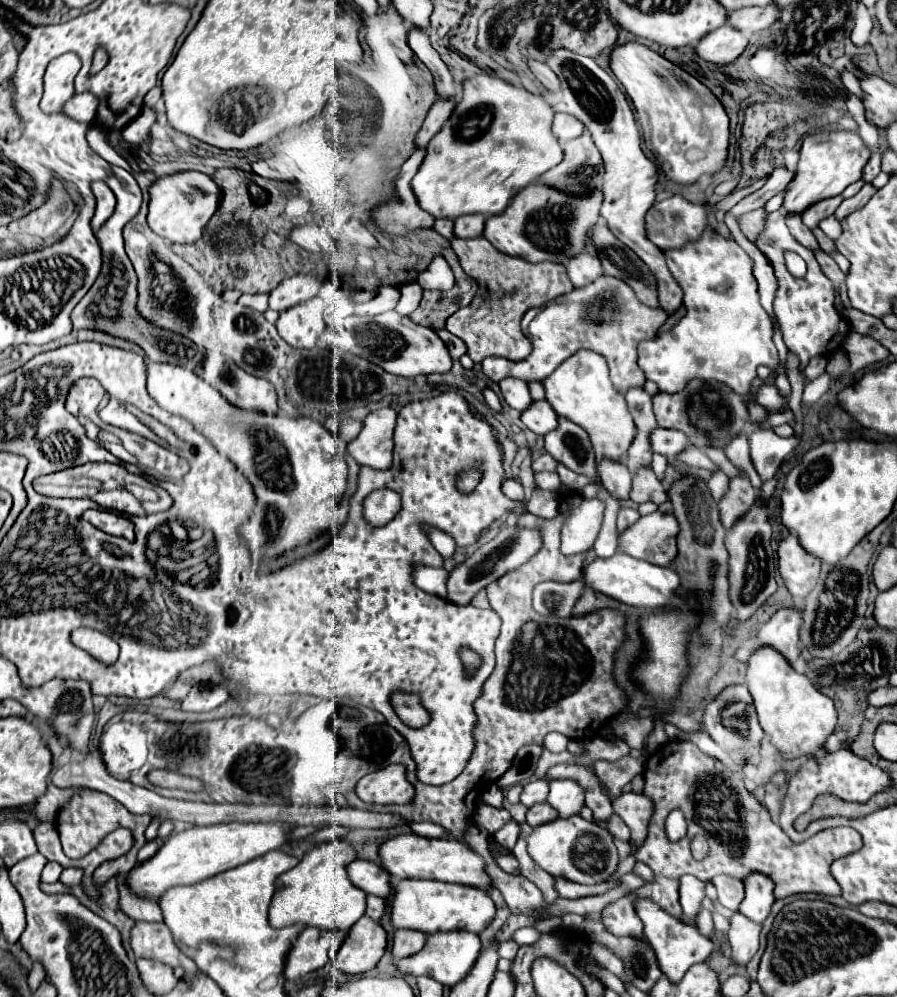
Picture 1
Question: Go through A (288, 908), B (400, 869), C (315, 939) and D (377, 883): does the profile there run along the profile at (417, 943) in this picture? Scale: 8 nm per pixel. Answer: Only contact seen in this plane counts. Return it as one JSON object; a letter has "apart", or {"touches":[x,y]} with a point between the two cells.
{"A":"apart","B":"apart","C":"apart","D":"apart"}

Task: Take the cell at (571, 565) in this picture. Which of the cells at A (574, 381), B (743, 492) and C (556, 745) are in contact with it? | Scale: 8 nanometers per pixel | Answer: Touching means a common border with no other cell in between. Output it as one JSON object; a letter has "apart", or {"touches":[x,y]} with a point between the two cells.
{"A":"apart","B":"apart","C":{"touches":[554,731]}}

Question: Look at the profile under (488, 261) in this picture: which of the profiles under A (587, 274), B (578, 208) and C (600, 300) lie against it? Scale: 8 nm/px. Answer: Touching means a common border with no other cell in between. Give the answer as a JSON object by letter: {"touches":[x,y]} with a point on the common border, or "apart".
{"A":{"touches":[568,276]},"B":{"touches":[519,257]},"C":{"touches":[510,359]}}

